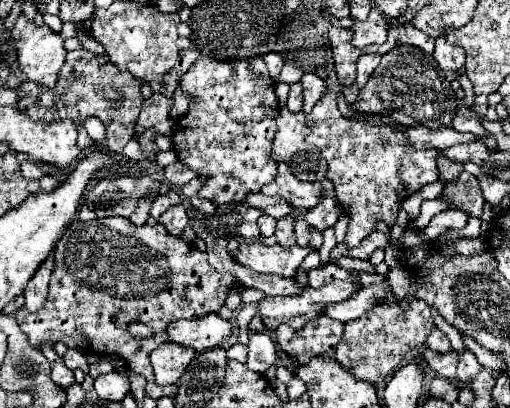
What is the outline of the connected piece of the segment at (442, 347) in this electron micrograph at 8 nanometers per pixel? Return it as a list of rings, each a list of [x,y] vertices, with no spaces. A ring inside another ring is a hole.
[[[434,329],[434,331],[428,335],[426,345],[428,345],[430,349],[434,349],[434,351],[440,351],[440,353],[446,353],[446,351],[450,351],[450,349],[452,349],[452,347],[450,347],[448,337],[446,337],[440,329]]]

